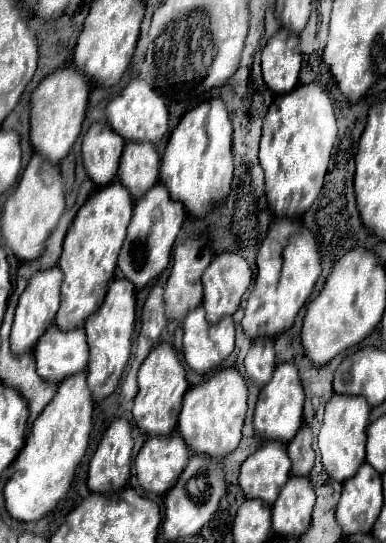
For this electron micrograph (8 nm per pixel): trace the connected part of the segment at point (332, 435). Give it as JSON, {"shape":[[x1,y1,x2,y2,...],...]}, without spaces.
{"shape":[[334,394,330,398,330,402,326,404,324,422,318,432,318,448,322,454,324,470,330,474,330,478,344,482,344,480,352,478,358,472,358,468,364,464,368,418,370,418,370,406,368,406,366,398]]}

